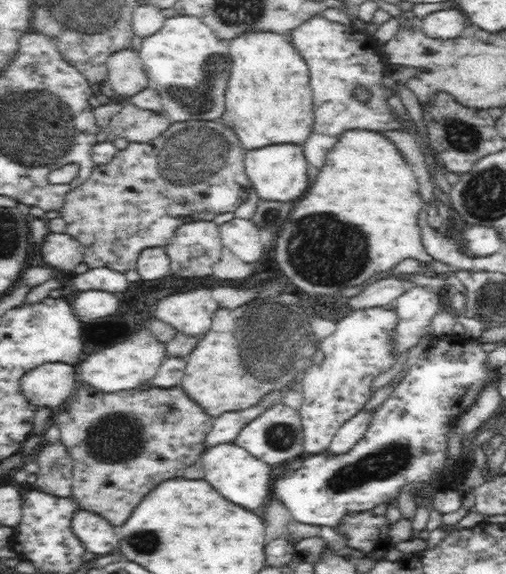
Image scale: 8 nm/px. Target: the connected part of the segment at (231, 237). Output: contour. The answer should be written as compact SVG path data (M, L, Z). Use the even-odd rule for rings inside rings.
M235 217L219 225L223 246L245 263L256 263L267 244L263 244L259 227L250 219Z

